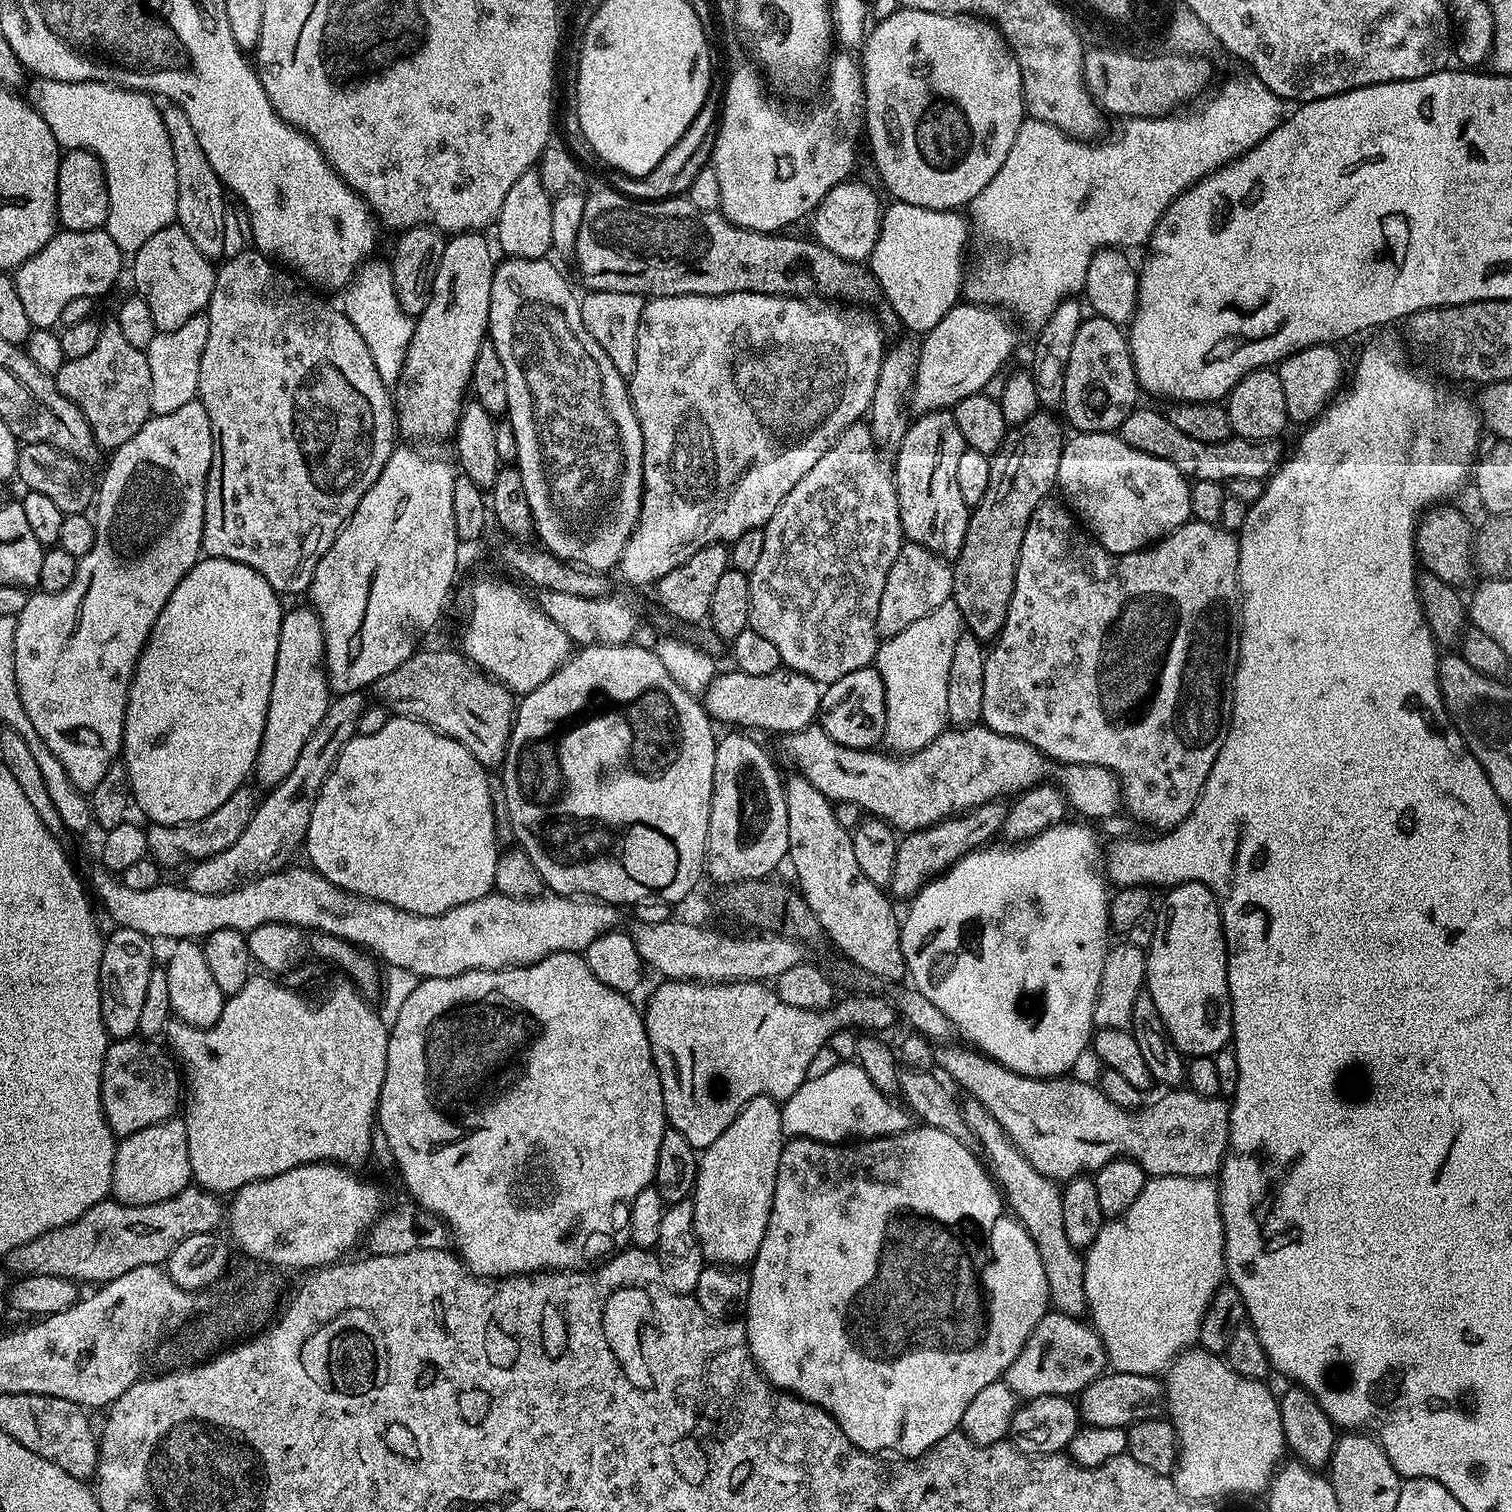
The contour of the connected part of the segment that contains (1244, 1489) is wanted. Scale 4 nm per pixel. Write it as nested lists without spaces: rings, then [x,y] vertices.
[[[1193,1346],[1186,1352],[1180,1353],[1166,1369],[1166,1416],[1171,1420],[1174,1430],[1176,1431],[1176,1471],[1172,1473],[1171,1478],[1176,1483],[1176,1489],[1187,1500],[1210,1500],[1215,1501],[1217,1498],[1256,1498],[1267,1493],[1268,1485],[1271,1484],[1273,1476],[1276,1475],[1277,1468],[1280,1467],[1286,1456],[1286,1445],[1284,1443],[1284,1431],[1282,1430],[1282,1418],[1280,1417],[1280,1402],[1277,1393],[1271,1392],[1269,1386],[1262,1380],[1251,1380],[1242,1374],[1238,1374],[1228,1364],[1228,1361],[1221,1358],[1206,1349]]]

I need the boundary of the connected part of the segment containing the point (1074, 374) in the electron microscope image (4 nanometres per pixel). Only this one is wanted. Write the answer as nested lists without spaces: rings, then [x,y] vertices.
[[[1095,314],[1084,318],[1074,336],[1074,346],[1066,365],[1063,419],[1080,432],[1115,433],[1120,423],[1137,407],[1136,392],[1136,371],[1125,329]]]

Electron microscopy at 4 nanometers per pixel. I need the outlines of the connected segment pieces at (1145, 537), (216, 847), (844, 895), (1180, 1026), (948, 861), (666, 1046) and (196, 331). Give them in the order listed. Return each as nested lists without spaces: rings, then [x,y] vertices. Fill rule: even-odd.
[[[1072,442],[1065,443],[1062,462],[1058,462],[1056,482],[1059,491],[1064,491],[1063,499],[1070,505],[1071,511],[1079,517],[1083,527],[1091,533],[1096,543],[1101,544],[1106,550],[1116,555],[1130,554],[1163,540],[1165,536],[1169,536],[1171,532],[1193,519],[1190,481],[1170,462],[1133,448],[1117,446],[1106,449],[1093,462],[1092,468],[1100,472],[1100,476],[1080,476],[1080,452]]]
[[[242,786],[234,790],[234,794],[218,810],[206,814],[199,822],[190,824],[152,824],[147,829],[148,833],[148,856],[155,860],[157,864],[165,869],[172,868],[175,864],[191,865],[197,860],[208,860],[214,854],[222,854],[246,830],[250,818],[254,814],[258,796],[248,789],[248,786]]]
[[[792,774],[783,781],[784,797],[786,798],[786,822],[788,823],[788,854],[787,863],[792,863],[796,871],[796,880],[800,883],[799,895],[810,906],[814,918],[820,923],[820,931],[825,937],[832,939],[832,944],[848,960],[856,963],[861,972],[874,974],[885,982],[900,982],[905,979],[908,967],[900,945],[901,917],[896,916],[892,909],[893,901],[889,893],[881,885],[870,882],[866,874],[862,874],[858,862],[854,858],[852,834],[840,824],[836,817],[833,801],[827,800],[822,790],[812,786],[805,776]]]
[[[1186,882],[1178,884],[1174,888],[1167,889],[1163,893],[1164,901],[1159,901],[1156,912],[1156,929],[1154,930],[1154,942],[1146,950],[1148,962],[1148,974],[1146,977],[1146,990],[1150,998],[1154,998],[1154,1006],[1158,1006],[1158,1014],[1162,1014],[1162,1022],[1168,1031],[1168,1039],[1172,1046],[1185,1057],[1194,1056],[1215,1056],[1217,1052],[1229,1047],[1232,1039],[1232,1007],[1230,1006],[1230,990],[1228,989],[1228,948],[1224,945],[1224,923],[1220,917],[1220,907],[1214,898],[1214,894],[1206,886],[1198,882]]]
[[[992,800],[977,808],[970,808],[958,816],[935,824],[933,828],[920,828],[917,832],[909,832],[896,845],[894,858],[894,874],[890,885],[893,897],[911,898],[934,876],[957,864],[962,857],[987,845],[995,835],[998,836],[1004,827],[1004,819],[1009,805],[1000,800]]]
[[[665,979],[660,983],[664,984],[658,985],[653,990],[648,1005],[643,1005],[644,1025],[646,1026],[646,1034],[650,1038],[652,1060],[656,1063],[656,1069],[662,1082],[664,1115],[667,1116],[670,1127],[678,1130],[678,1134],[682,1134],[682,1138],[686,1138],[686,1142],[690,1142],[690,1146],[697,1150],[708,1148],[710,1142],[714,1142],[714,1138],[718,1138],[718,1134],[722,1134],[722,1130],[726,1130],[726,1126],[730,1126],[730,1122],[734,1122],[734,1118],[744,1109],[746,1102],[750,1102],[759,1096],[769,1096],[771,1100],[787,1102],[790,1094],[794,1094],[794,1090],[798,1090],[798,1086],[802,1086],[802,1082],[808,1079],[807,1071],[815,1054],[827,1045],[828,1039],[836,1032],[860,1028],[858,1030],[867,1030],[873,1034],[884,1034],[886,1033],[884,1031],[895,1020],[898,1020],[895,1004],[880,994],[856,994],[860,996],[848,996],[845,1000],[837,999],[834,1006],[827,1008],[803,1008],[802,1006],[790,1006],[788,1003],[782,1002],[782,998],[778,998],[775,991],[767,983],[755,980],[729,980],[727,984],[702,984],[691,980]]]
[[[204,314],[190,318],[190,322],[178,326],[178,330],[156,333],[146,350],[150,362],[152,416],[174,414],[174,410],[186,406],[186,402],[197,399],[200,390],[198,378],[202,366],[202,350],[206,350],[206,338],[210,338],[210,322]]]

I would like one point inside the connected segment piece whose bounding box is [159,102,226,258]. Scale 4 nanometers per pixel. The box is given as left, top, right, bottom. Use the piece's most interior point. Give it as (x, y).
(200, 211)

